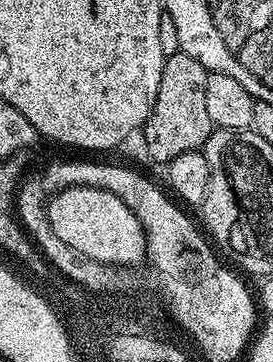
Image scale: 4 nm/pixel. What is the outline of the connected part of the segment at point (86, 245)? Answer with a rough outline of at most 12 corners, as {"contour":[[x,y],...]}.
{"contour":[[71,187],[50,229],[106,264],[135,268],[148,243],[114,193]]}

